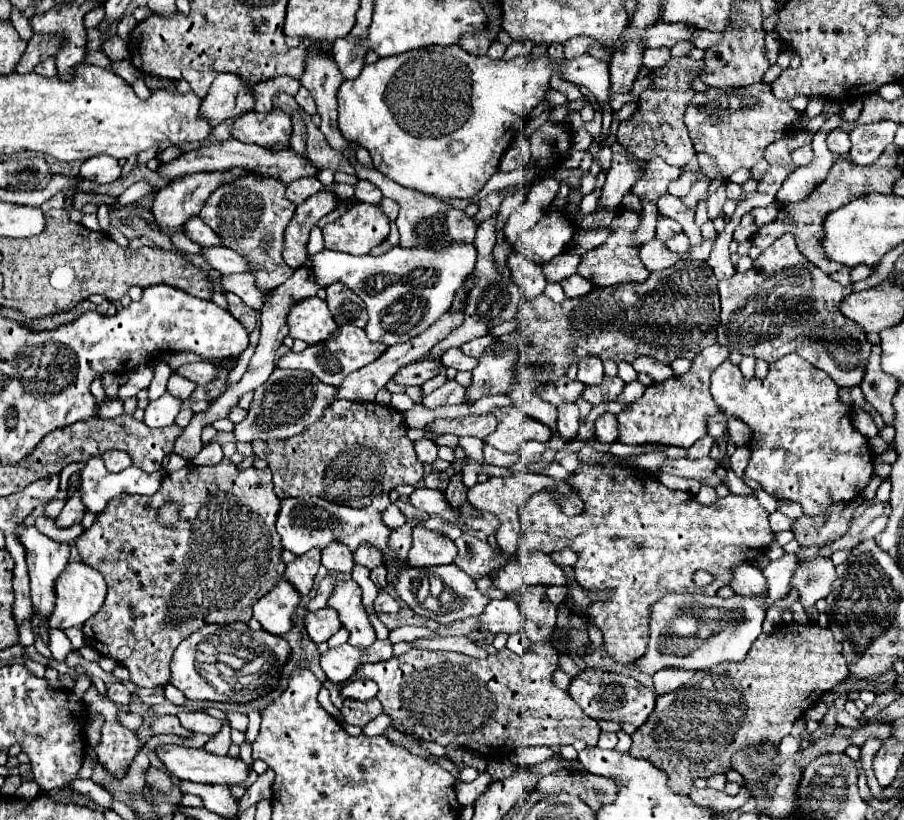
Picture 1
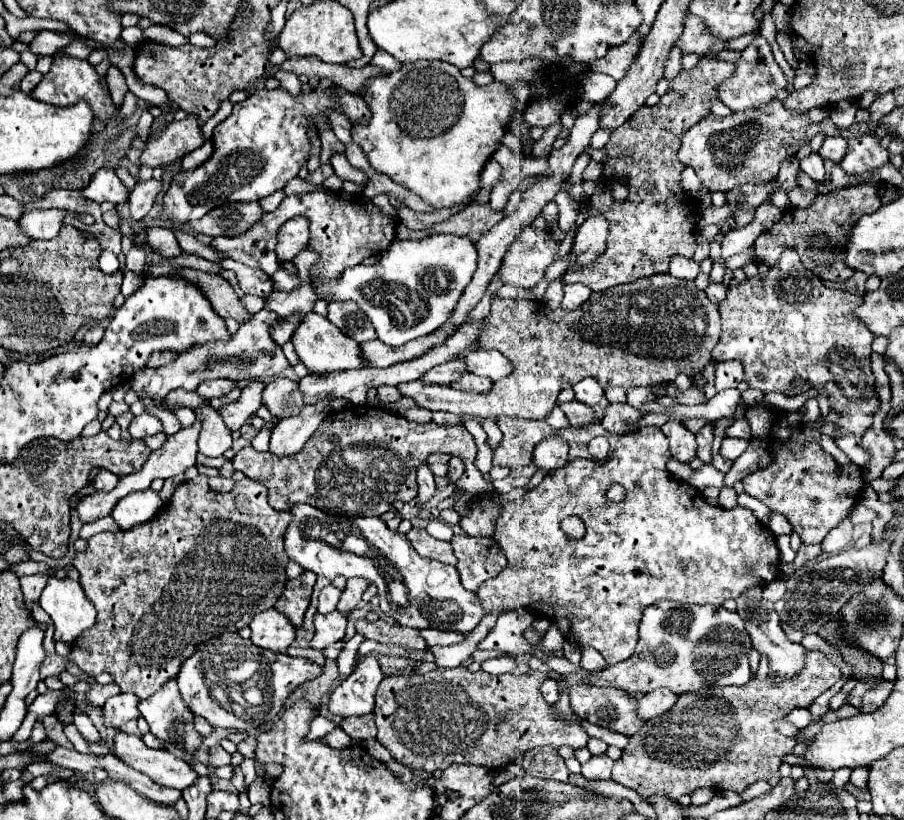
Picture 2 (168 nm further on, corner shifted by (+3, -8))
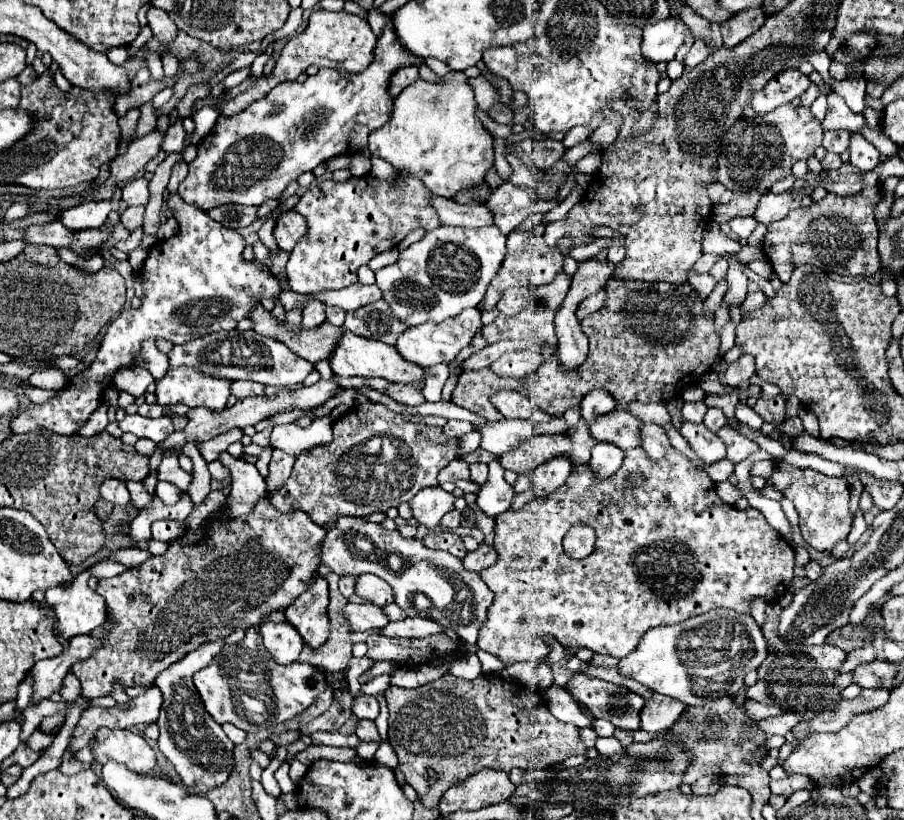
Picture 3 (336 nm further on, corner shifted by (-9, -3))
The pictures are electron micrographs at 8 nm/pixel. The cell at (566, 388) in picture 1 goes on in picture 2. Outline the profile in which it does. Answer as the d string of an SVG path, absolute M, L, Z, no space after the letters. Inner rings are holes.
M576 400L572 402L566 402L566 404L560 404L570 426L582 426L582 424L594 424L596 422L596 414L590 406L584 406Z

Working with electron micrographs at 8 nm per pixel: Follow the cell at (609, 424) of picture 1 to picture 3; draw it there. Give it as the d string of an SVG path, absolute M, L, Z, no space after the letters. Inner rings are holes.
M598 441L592 449L592 459L590 459L590 467L592 471L604 479L604 477L610 477L614 475L620 465L622 465L622 459L624 459L624 453L622 449L618 449L614 443L608 443L608 441Z

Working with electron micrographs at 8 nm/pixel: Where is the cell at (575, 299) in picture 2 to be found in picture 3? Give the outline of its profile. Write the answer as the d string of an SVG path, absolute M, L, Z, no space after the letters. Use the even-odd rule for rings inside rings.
M600 289L600 291L594 293L594 295L588 295L588 297L580 303L580 307L578 307L578 311L576 311L576 317L582 321L588 313L594 313L596 309L600 309L600 307L604 305L604 297L606 297L606 291L604 291L604 289Z

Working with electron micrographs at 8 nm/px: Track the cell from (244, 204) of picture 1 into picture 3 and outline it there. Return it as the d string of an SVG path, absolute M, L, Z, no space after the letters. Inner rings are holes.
M220 205L216 209L210 209L208 215L228 229L240 229L240 227L248 227L258 219L258 207Z

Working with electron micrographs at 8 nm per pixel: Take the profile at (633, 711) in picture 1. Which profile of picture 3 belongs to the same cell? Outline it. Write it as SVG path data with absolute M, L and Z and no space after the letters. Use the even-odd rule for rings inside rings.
M574 675L566 689L596 719L612 721L620 729L640 729L640 711L646 703L644 697L636 693L622 693L622 689L612 683L590 679L586 675Z

